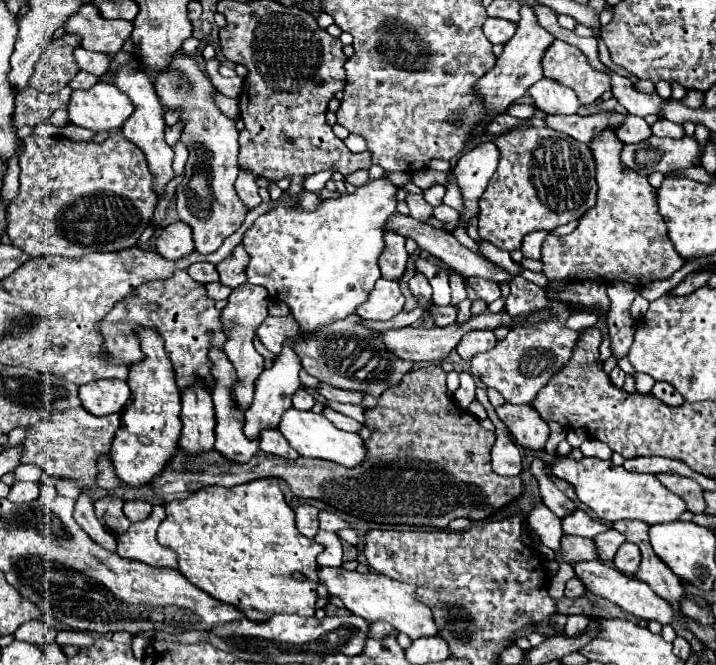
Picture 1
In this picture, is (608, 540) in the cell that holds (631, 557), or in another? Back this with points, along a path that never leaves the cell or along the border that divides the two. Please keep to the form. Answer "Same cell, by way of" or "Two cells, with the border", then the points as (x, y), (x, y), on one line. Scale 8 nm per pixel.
Two cells, with the border (612, 564), (613, 559), (615, 558), (617, 551), (619, 550), (619, 547), (621, 547), (621, 545), (623, 545), (623, 543), (626, 540)

